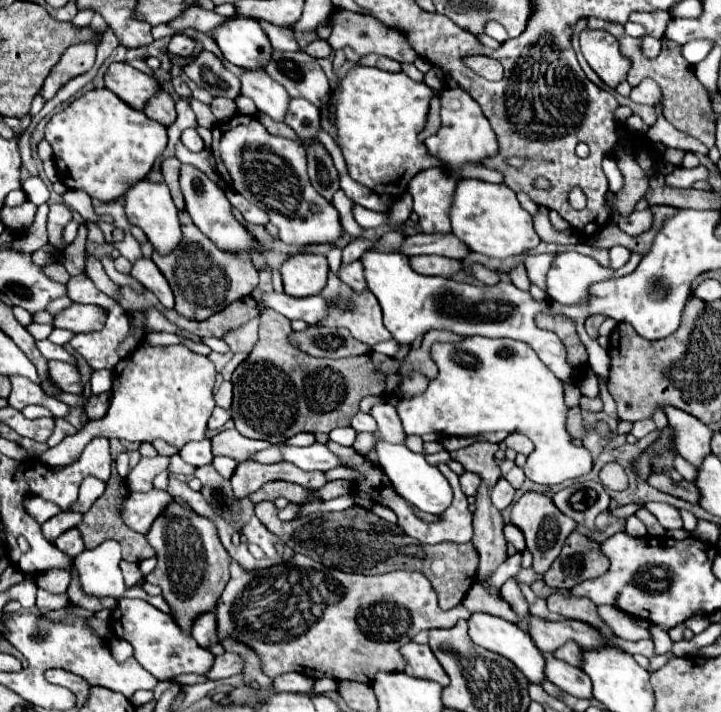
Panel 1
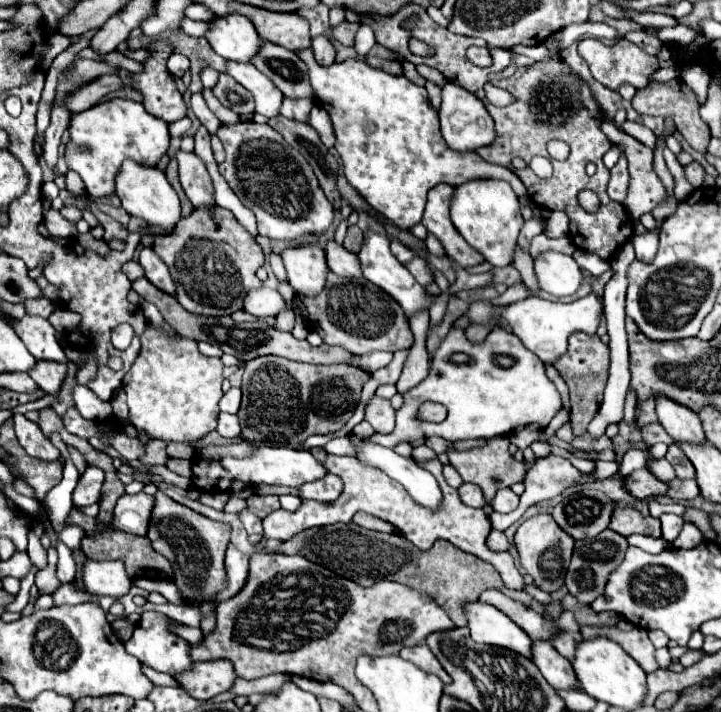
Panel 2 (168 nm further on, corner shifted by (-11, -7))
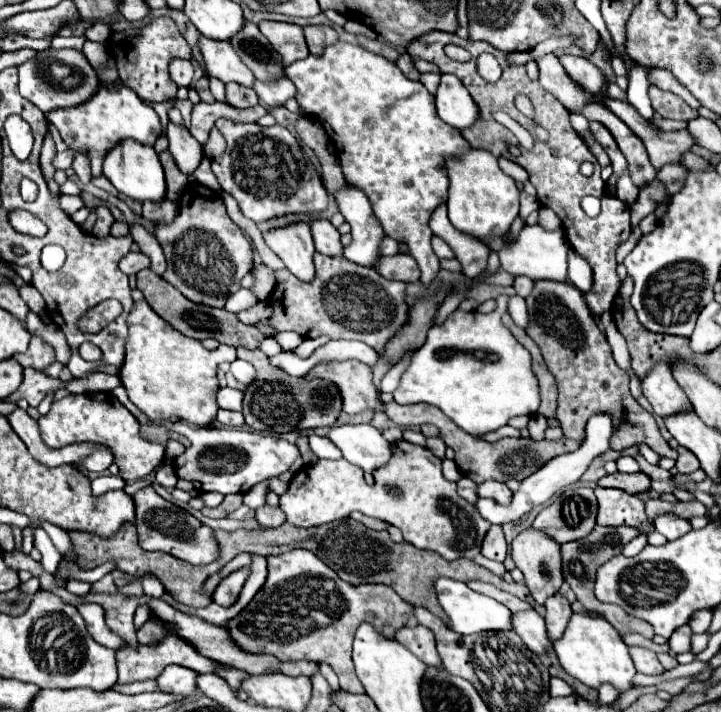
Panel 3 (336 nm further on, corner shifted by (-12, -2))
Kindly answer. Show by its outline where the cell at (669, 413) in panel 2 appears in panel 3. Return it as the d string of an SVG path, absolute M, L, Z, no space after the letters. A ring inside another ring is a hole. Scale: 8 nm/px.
M656 363L648 371L648 375L640 379L640 385L644 397L652 405L654 413L660 417L668 417L676 411L682 411L684 407L692 407L684 391L672 379L672 373L668 371L666 363Z

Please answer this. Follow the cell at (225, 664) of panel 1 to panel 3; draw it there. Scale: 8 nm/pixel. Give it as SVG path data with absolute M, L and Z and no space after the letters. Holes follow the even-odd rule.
M168 665L156 679L156 685L158 691L192 695L196 691L196 675L198 673L194 673L192 669L184 669L180 665Z

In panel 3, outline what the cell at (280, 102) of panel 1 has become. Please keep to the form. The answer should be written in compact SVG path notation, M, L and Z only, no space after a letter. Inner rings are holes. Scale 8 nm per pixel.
M200 35L198 49L204 57L208 77L216 77L222 83L234 81L252 87L254 75L248 71L248 67L244 67L244 63L240 63L240 57L236 55L236 51L232 51L232 45L228 41L216 41Z

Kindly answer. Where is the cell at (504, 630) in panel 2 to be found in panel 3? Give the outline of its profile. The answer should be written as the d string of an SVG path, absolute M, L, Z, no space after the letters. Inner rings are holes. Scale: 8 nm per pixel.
M440 577L434 581L434 591L438 595L438 603L442 611L448 615L448 627L460 635L472 635L480 631L502 631L510 629L510 609L502 603L496 603L492 597L484 597L476 591L470 591L466 583L452 581L448 577Z

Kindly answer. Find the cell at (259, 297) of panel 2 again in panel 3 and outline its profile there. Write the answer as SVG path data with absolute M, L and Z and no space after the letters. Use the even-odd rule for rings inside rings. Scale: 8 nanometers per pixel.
M238 289L236 293L228 295L224 309L230 311L230 313L240 313L242 309L252 307L254 303L258 303L258 299L254 297L254 293L250 289Z

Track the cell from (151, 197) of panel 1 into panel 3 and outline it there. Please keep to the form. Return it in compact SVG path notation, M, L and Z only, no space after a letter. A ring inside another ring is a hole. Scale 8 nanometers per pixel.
M124 139L118 145L114 145L106 157L104 157L104 175L110 179L110 183L124 195L138 199L138 201L160 201L166 197L166 181L164 181L164 169L158 161L158 153L154 147L142 145L134 139Z

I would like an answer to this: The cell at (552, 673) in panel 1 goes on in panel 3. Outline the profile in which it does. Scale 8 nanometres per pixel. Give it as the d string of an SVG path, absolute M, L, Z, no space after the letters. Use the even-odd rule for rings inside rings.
M534 609L512 613L512 631L516 631L522 637L522 641L528 645L528 649L534 651L536 655L542 655L552 647L544 619Z

